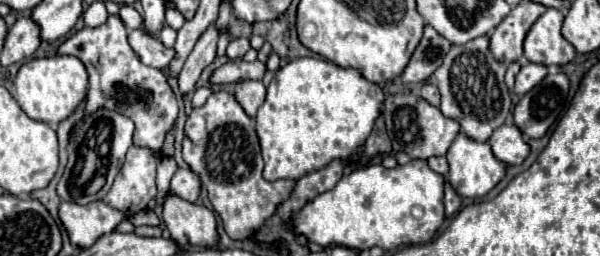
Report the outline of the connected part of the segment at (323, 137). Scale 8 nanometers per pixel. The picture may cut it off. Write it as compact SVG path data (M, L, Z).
M302 57L280 67L268 85L266 101L256 115L256 133L264 157L266 181L300 179L340 159L358 161L374 121L380 117L384 91L366 81L356 69L342 69L332 61Z

